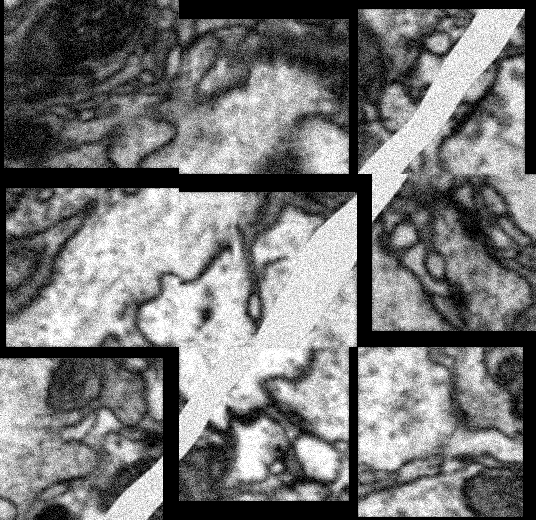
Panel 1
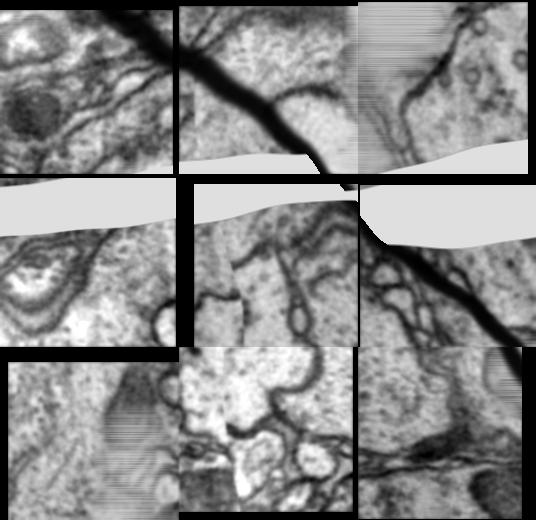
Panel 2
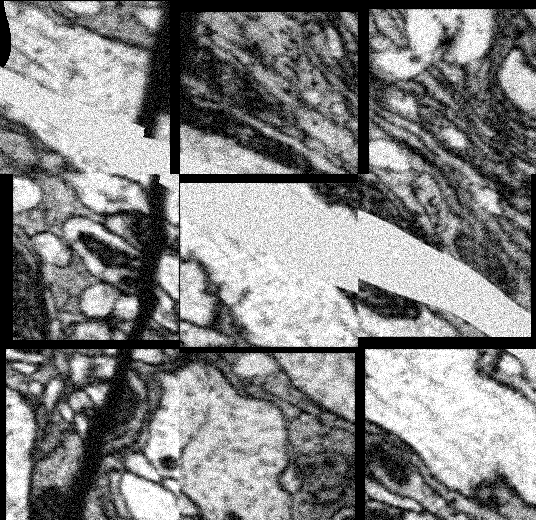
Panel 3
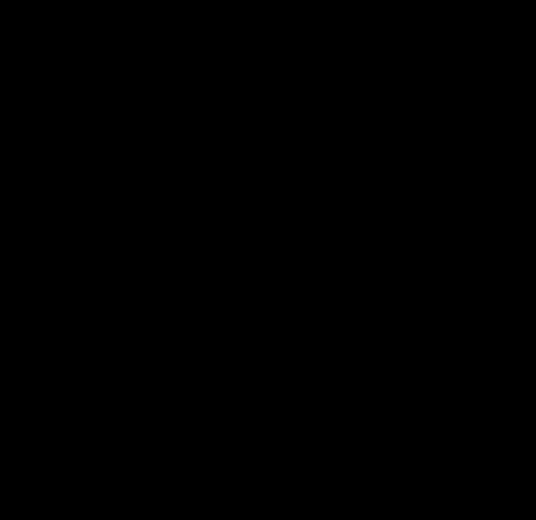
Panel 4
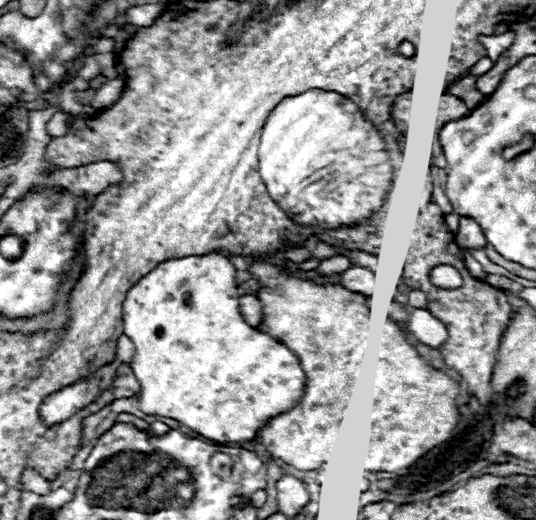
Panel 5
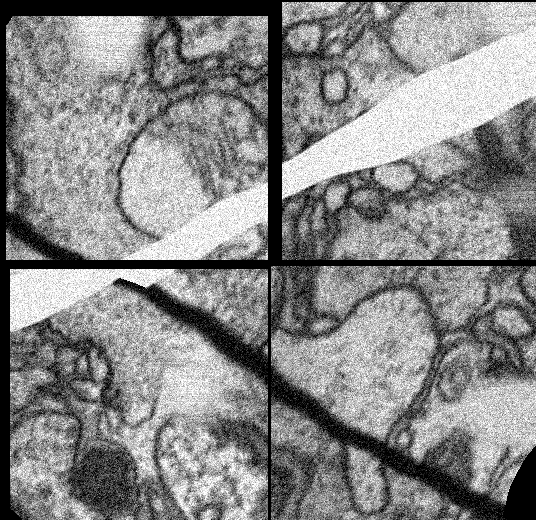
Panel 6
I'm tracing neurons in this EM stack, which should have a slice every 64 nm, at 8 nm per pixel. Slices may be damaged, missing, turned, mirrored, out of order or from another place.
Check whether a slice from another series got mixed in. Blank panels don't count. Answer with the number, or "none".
3

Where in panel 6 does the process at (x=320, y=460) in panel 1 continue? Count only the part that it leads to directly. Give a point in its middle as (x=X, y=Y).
(x=509, y=321)

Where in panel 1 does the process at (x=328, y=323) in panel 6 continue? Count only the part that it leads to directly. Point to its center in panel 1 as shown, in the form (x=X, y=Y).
(x=254, y=310)

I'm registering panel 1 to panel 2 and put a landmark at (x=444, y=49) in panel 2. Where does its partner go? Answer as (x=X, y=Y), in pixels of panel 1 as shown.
(x=478, y=93)

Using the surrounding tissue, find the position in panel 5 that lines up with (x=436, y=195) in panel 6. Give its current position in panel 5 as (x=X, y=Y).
(x=430, y=372)

